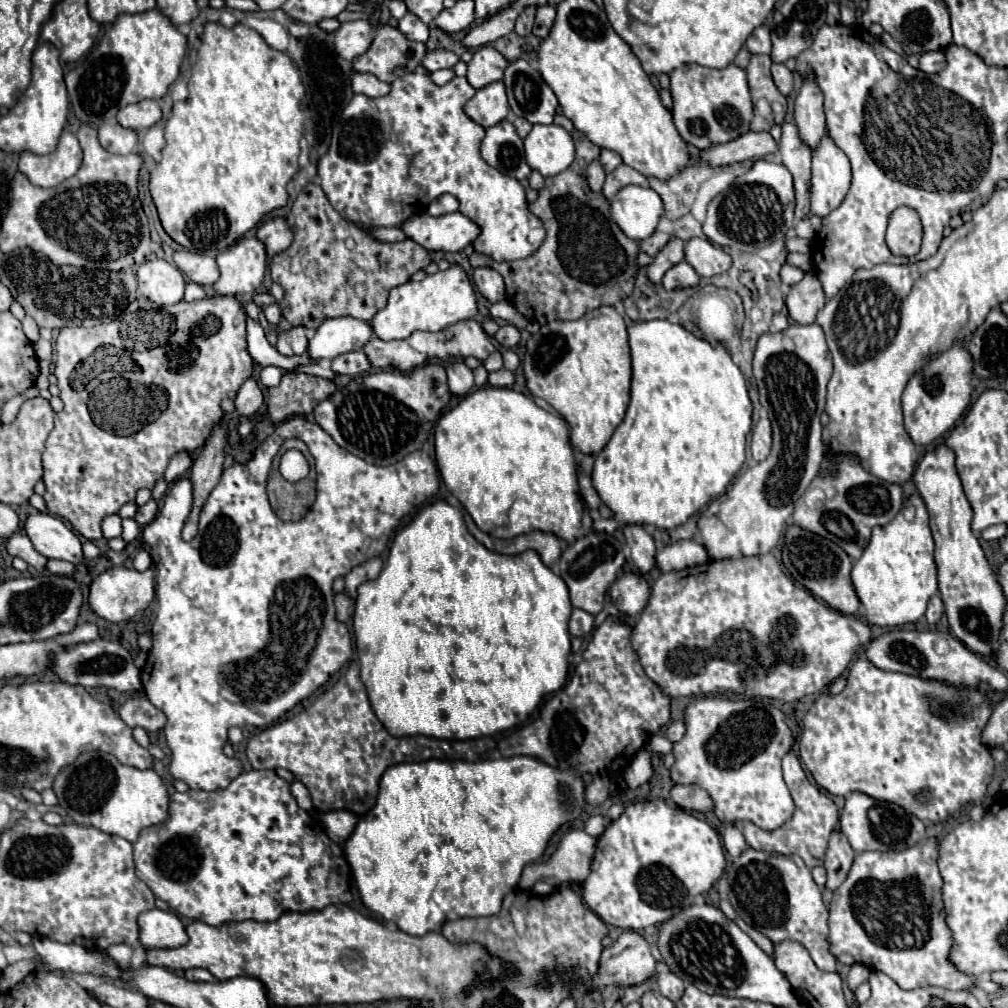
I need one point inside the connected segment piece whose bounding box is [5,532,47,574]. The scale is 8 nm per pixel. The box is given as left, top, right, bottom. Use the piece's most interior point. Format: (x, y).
(19, 545)

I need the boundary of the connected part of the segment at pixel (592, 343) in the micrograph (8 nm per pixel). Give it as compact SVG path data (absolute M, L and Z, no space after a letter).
M603 306L587 312L579 320L557 320L541 326L525 344L523 372L527 388L535 398L543 398L557 414L561 414L571 428L571 444L577 446L581 454L599 454L609 442L615 428L621 424L627 404L629 404L629 382L631 382L631 356L627 344L627 330L623 318L615 308Z

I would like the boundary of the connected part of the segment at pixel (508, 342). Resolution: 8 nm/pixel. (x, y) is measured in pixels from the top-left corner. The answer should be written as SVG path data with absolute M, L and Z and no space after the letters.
M505 324L499 328L499 332L495 334L495 340L503 346L503 348L515 348L519 344L519 330L511 324Z

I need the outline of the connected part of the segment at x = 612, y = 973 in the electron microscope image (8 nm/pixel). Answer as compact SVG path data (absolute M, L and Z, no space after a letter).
M625 930L611 948L603 950L599 974L593 978L593 984L597 988L605 988L605 986L611 986L611 984L621 984L621 986L641 984L645 978L655 974L655 964L657 964L657 960L653 958L653 952L651 952L647 938L633 932L633 930Z

